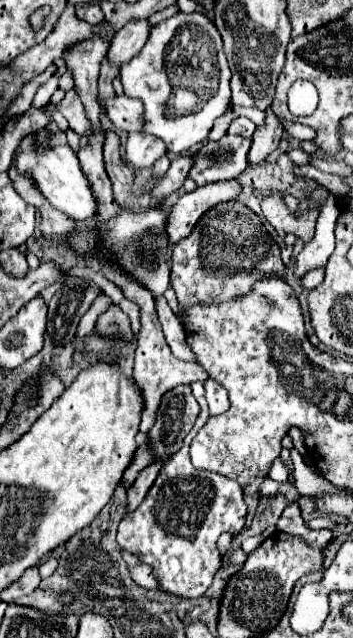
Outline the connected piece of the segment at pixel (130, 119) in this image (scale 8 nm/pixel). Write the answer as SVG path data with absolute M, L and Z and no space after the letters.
M115 95L111 99L97 99L101 107L105 107L107 117L117 129L123 129L127 133L131 131L141 131L141 101L125 97L125 95Z

